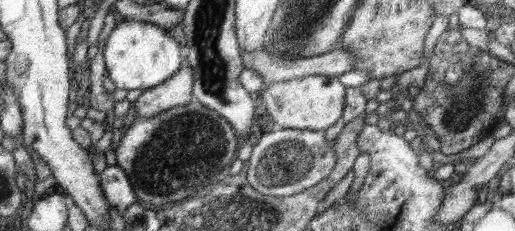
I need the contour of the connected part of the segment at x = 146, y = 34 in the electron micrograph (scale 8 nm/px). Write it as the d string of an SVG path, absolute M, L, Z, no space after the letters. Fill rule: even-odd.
M117 21L105 41L103 58L116 89L128 91L157 88L179 72L183 64L180 41L162 27L145 21Z

